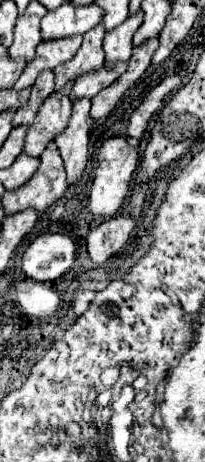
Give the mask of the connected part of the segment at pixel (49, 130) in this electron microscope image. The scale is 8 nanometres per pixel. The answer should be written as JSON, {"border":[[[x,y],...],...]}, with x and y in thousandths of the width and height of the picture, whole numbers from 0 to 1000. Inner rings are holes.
{"border":[[[307,190],[307,199],[259,199],[190,234],[171,264],[141,273],[122,299],[122,333],[190,342],[229,312],[259,307],[259,299],[327,277],[337,260],[346,260],[337,190]]]}

